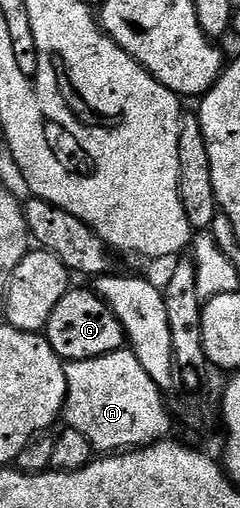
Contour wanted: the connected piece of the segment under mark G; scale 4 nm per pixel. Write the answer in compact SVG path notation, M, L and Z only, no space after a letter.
M69 288L58 307L54 307L54 315L50 315L46 336L50 347L54 347L54 351L65 363L106 356L108 353L118 352L126 345L122 323L118 323L111 307L91 288Z

